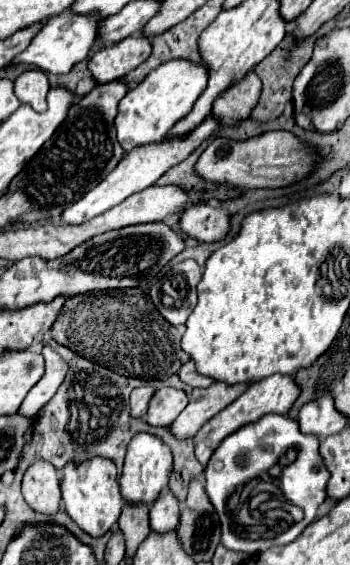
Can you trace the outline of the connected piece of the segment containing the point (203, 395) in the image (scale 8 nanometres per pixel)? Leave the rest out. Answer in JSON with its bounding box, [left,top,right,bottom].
[172,382,246,438]

